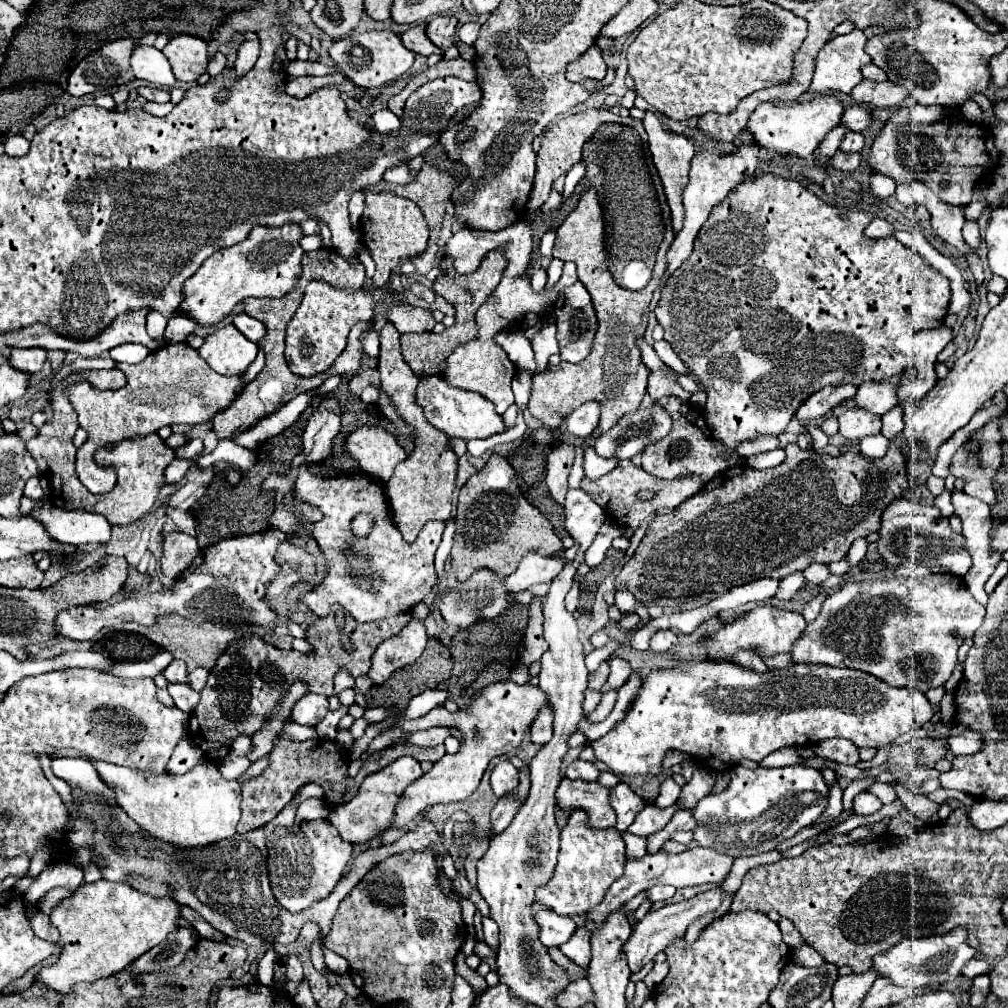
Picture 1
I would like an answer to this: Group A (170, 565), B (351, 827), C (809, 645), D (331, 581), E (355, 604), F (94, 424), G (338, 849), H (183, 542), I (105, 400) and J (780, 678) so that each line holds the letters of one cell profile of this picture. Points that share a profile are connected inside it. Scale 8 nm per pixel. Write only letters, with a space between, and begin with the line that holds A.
A H
B
C
D E
F I
G
J

